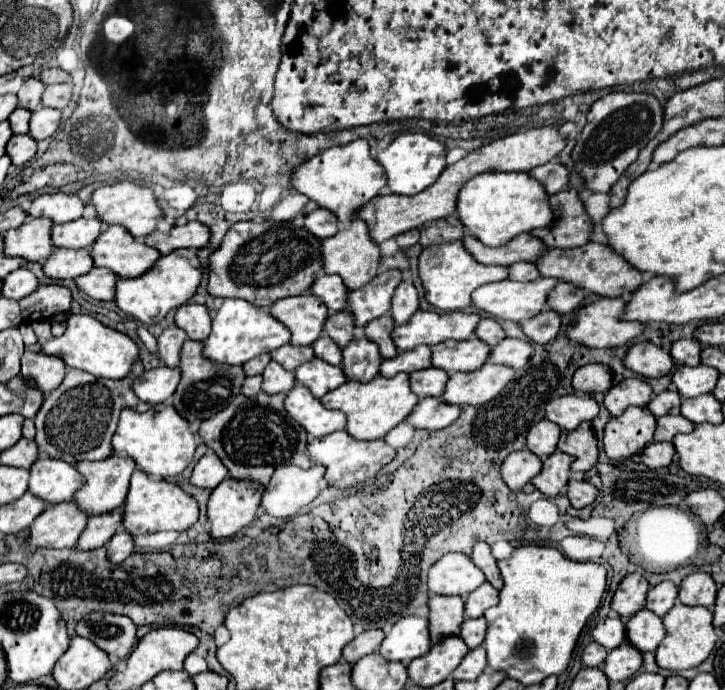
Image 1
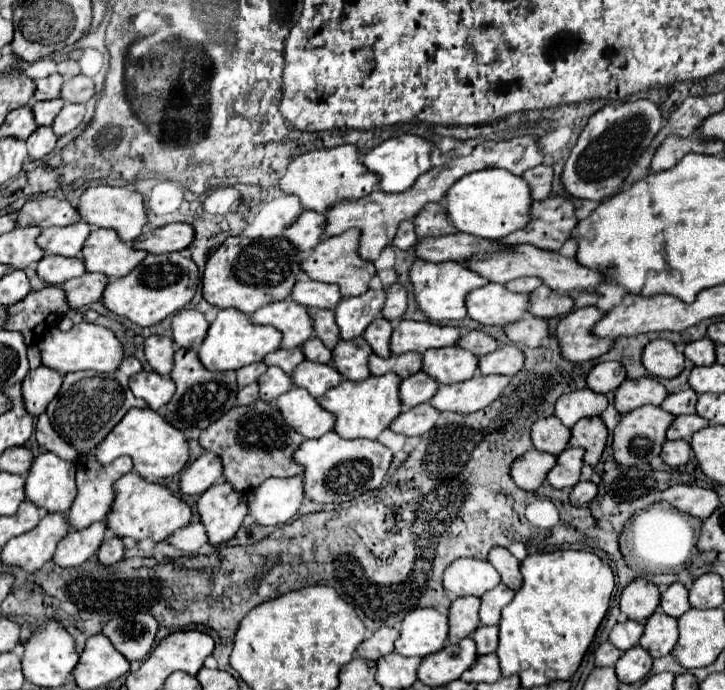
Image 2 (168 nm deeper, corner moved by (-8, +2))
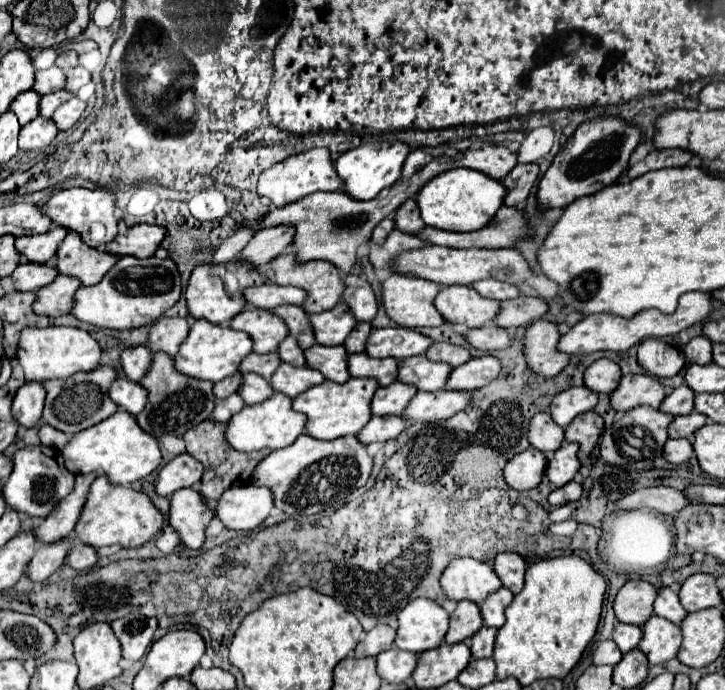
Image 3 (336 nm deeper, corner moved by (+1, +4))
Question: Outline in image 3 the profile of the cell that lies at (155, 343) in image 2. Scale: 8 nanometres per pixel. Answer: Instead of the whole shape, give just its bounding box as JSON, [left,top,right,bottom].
[120,346,152,382]

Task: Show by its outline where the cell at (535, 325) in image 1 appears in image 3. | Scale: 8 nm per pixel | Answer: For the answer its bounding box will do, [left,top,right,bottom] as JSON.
[464,324,510,352]

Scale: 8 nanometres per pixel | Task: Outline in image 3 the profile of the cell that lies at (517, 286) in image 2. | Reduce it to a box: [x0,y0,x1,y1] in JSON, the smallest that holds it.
[472,280,518,300]

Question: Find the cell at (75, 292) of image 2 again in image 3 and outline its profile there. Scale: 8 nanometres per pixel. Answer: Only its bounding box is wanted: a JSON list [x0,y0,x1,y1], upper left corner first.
[32,276,80,318]

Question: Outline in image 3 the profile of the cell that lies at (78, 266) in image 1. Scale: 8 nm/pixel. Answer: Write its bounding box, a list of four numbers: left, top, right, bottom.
[12,262,56,292]

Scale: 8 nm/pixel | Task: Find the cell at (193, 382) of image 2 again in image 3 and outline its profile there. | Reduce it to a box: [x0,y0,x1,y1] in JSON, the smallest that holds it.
[136,354,212,438]

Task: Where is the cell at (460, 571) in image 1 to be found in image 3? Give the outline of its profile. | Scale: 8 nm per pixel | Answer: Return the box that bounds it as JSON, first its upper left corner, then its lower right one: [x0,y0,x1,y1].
[440,558,502,604]

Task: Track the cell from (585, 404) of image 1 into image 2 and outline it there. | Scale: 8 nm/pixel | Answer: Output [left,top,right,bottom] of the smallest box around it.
[555,388,607,428]

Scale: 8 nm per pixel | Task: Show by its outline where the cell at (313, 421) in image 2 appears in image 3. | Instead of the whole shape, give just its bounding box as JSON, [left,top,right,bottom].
[226,394,304,452]

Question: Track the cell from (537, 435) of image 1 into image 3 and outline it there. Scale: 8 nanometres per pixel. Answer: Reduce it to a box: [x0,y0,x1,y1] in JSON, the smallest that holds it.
[528,412,564,452]

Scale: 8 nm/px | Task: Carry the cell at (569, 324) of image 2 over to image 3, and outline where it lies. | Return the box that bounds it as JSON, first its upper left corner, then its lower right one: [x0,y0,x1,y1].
[522,320,570,378]

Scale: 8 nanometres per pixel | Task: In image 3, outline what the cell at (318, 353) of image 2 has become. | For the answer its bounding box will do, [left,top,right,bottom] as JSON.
[278,336,304,366]

